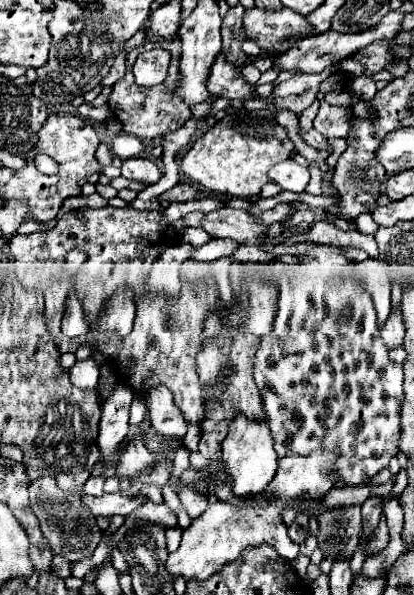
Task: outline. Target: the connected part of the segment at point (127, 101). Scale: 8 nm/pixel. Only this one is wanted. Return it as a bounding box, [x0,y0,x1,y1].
[109,47,190,139]

